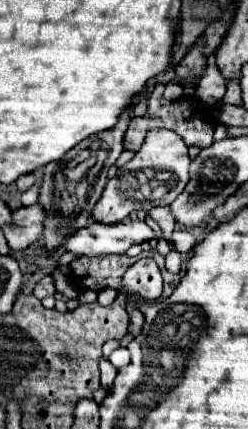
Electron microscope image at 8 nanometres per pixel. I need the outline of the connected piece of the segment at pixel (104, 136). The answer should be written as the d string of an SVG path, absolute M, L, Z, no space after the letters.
M117 123L113 129L99 133L99 143L107 143L107 149L109 149L109 165L113 165L123 151L123 133L127 125L129 123Z

